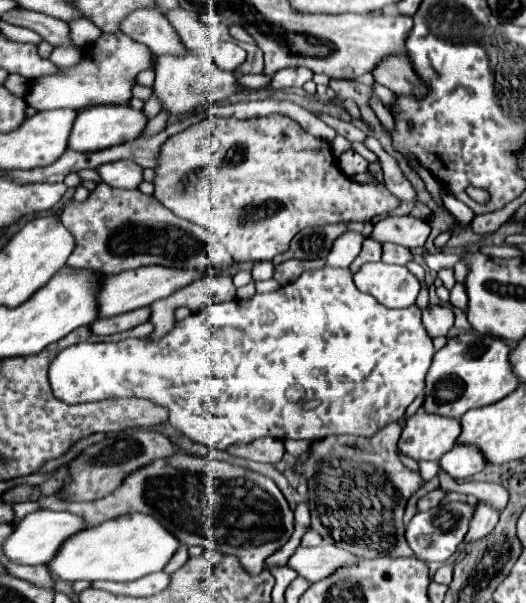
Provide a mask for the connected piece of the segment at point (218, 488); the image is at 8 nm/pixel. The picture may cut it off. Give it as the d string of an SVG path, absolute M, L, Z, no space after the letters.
M174 454L168 458L152 460L150 464L138 468L136 472L128 474L124 482L108 496L94 500L94 502L66 502L58 496L42 496L40 506L44 510L66 510L84 520L86 526L96 526L104 520L118 518L122 514L130 512L142 512L156 518L168 532L172 532L182 544L186 546L204 546L206 550L218 550L222 554L234 554L244 570L262 570L264 560L274 554L292 534L294 530L294 514L288 508L286 498L270 480L268 476L262 476L258 472L252 472L248 468L232 466L228 462L220 462L214 458L202 458L192 454Z

